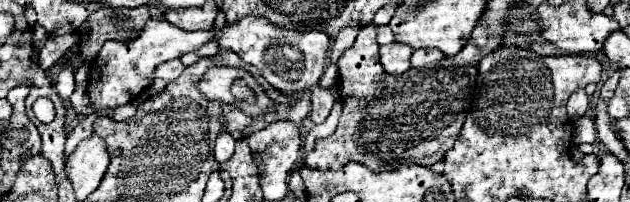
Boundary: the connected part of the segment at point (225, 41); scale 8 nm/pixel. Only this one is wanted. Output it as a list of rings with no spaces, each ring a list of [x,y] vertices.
[[[247,16],[247,18],[239,20],[237,24],[231,24],[231,26],[223,28],[223,32],[219,34],[219,46],[227,48],[227,50],[233,50],[245,62],[257,66],[259,72],[267,78],[267,82],[273,88],[283,90],[285,94],[291,94],[291,92],[297,92],[297,90],[313,90],[315,96],[319,96],[317,92],[323,90],[325,98],[313,98],[311,120],[315,124],[319,124],[329,116],[335,98],[327,88],[319,86],[319,78],[325,72],[327,52],[329,52],[329,46],[331,46],[331,40],[325,32],[319,32],[319,30],[295,32],[295,30],[287,30],[287,28],[277,28],[275,24],[271,24],[265,18]]]

